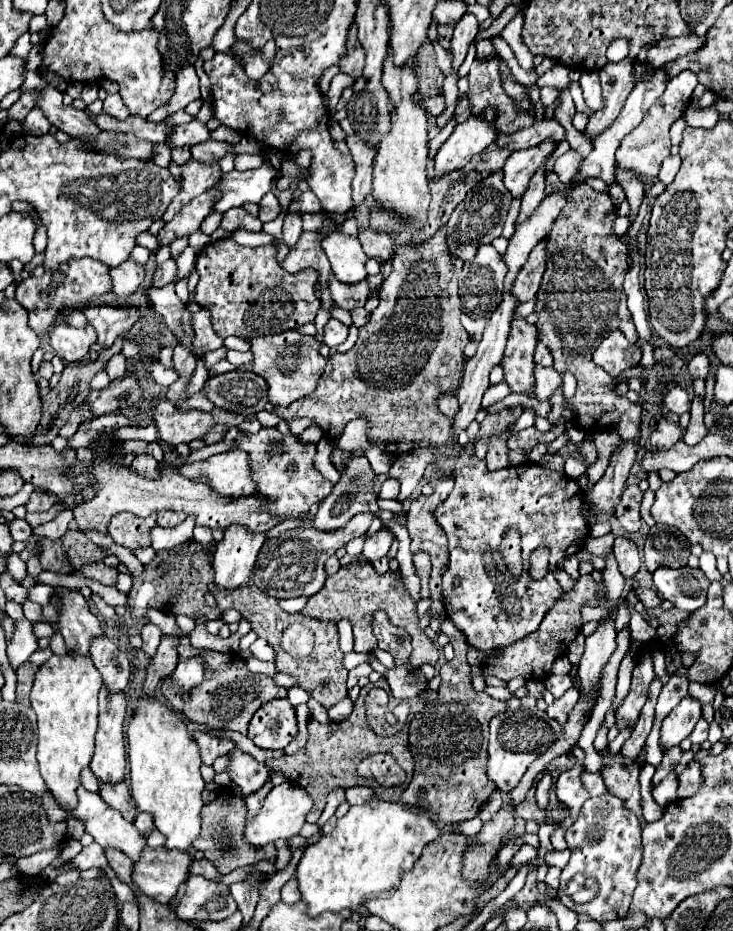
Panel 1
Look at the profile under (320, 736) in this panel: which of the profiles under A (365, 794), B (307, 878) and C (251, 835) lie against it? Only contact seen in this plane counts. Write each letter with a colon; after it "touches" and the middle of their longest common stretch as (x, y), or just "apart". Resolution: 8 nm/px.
A: touches (363, 785)
B: touches (386, 800)
C: touches (307, 792)

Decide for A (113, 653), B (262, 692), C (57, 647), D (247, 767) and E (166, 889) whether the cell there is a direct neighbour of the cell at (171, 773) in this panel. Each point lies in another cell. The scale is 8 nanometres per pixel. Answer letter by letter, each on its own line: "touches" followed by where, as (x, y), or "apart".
A: apart
B: touches (176, 710)
C: apart
D: apart
E: touches (174, 848)

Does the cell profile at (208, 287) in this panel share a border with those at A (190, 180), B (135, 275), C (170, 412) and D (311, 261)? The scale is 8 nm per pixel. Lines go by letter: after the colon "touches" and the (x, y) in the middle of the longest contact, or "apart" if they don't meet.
A: apart
B: apart
C: apart
D: touches (300, 270)

